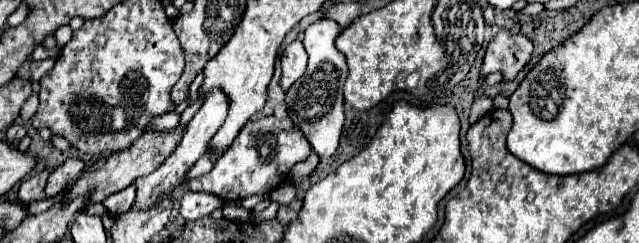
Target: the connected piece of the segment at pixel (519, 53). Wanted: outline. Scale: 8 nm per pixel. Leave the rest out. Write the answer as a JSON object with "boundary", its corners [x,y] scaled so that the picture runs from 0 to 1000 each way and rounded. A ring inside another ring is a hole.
{"boundary":[[[787,123],[775,140],[772,165],[762,181],[753,305],[762,313],[768,296],[784,288],[790,329],[803,329],[809,296],[828,255],[831,214],[834,214],[834,181],[825,148],[800,140]]]}

